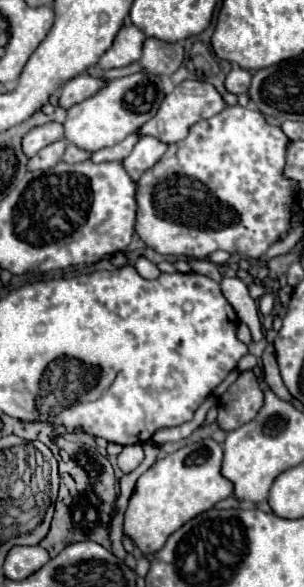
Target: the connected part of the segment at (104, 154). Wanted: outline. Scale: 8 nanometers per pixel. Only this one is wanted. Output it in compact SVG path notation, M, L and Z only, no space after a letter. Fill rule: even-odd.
M130 135L126 137L124 141L120 141L118 145L112 145L112 147L106 147L106 149L98 149L92 153L92 161L94 163L102 163L102 161L122 161L124 157L128 157L128 153L132 151L132 147L136 145L138 141L138 135Z

